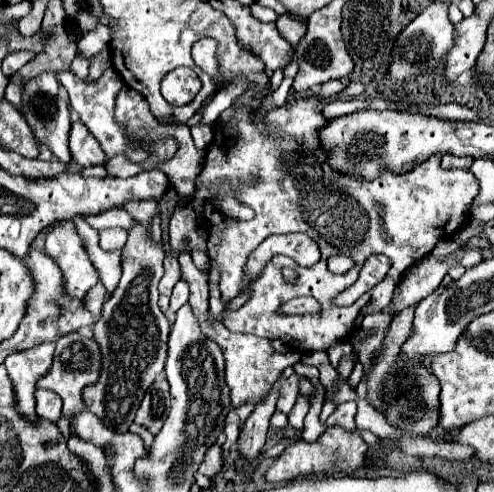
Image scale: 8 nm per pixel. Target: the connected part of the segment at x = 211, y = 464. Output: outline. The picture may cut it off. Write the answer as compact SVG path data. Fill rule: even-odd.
M212 444L212 448L208 448L208 452L204 454L204 460L202 460L200 468L198 468L204 476L214 476L222 468L220 452L222 452L220 444Z

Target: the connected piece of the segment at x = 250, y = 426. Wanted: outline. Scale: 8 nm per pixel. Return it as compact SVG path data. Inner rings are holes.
M270 392L260 404L256 404L254 412L248 416L248 420L244 422L244 428L240 432L240 452L248 458L254 460L262 446L266 444L266 430L270 426L270 416L276 410L276 400L278 400L278 392Z

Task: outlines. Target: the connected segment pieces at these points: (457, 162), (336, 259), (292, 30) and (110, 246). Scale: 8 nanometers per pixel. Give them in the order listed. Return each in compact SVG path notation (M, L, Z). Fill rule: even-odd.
M442 156L442 166L444 168L462 168L462 170L470 170L473 163L472 157Z
M337 254L327 260L327 265L328 269L334 274L343 274L354 266L354 262L345 255Z
M282 14L278 16L276 20L276 26L280 30L280 34L286 36L286 40L290 40L292 48L296 46L296 42L300 42L300 36L304 36L304 28L306 28L306 22L292 16L292 14Z
M122 228L100 230L100 248L102 250L120 250L126 244L128 232Z

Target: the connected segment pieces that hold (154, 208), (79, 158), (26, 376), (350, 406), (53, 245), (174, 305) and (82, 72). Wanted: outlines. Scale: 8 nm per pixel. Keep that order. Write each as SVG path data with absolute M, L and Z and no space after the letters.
M146 200L144 204L128 204L128 210L144 228L152 230L152 220L158 216L158 202L156 200Z
M74 122L70 128L70 152L74 162L80 166L104 164L108 160L104 152L100 152L100 146L92 132L82 122Z
M40 342L28 350L14 352L6 358L4 366L10 374L10 380L16 390L16 400L18 400L18 410L24 414L28 420L36 420L36 400L34 400L34 390L36 390L36 380L48 372L52 364L52 354L54 354L54 342Z
M344 402L340 404L334 414L330 414L324 424L326 426L340 426L344 430L354 428L354 416L356 416L356 402Z
M70 220L56 224L54 230L48 232L46 252L52 260L58 260L58 268L64 274L66 294L82 300L84 294L100 280L82 238Z
M178 280L176 286L174 286L174 292L172 292L172 298L170 298L170 310L176 312L178 308L182 308L186 302L188 302L188 282L186 280Z
M78 52L78 54L76 54L76 58L72 60L70 70L72 70L78 78L84 78L84 76L88 76L88 70L90 70L92 60L94 60L94 56L92 56L92 58L86 58L86 56L82 56L82 54Z

